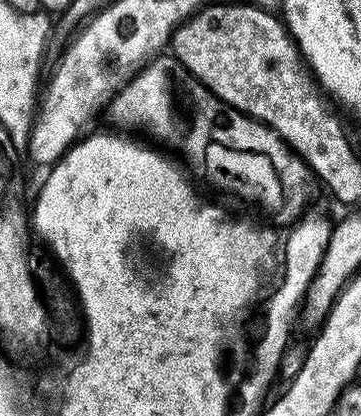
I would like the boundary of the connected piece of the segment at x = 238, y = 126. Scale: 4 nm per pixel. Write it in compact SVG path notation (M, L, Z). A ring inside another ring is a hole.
M174 57L161 58L151 59L111 99L111 119L121 130L136 131L141 138L160 143L155 144L160 148L171 153L178 152L191 165L202 159L213 141L218 141L246 152L263 151L263 155L271 155L271 163L275 163L275 167L299 167L300 157L272 127L221 102L208 87L188 75Z

